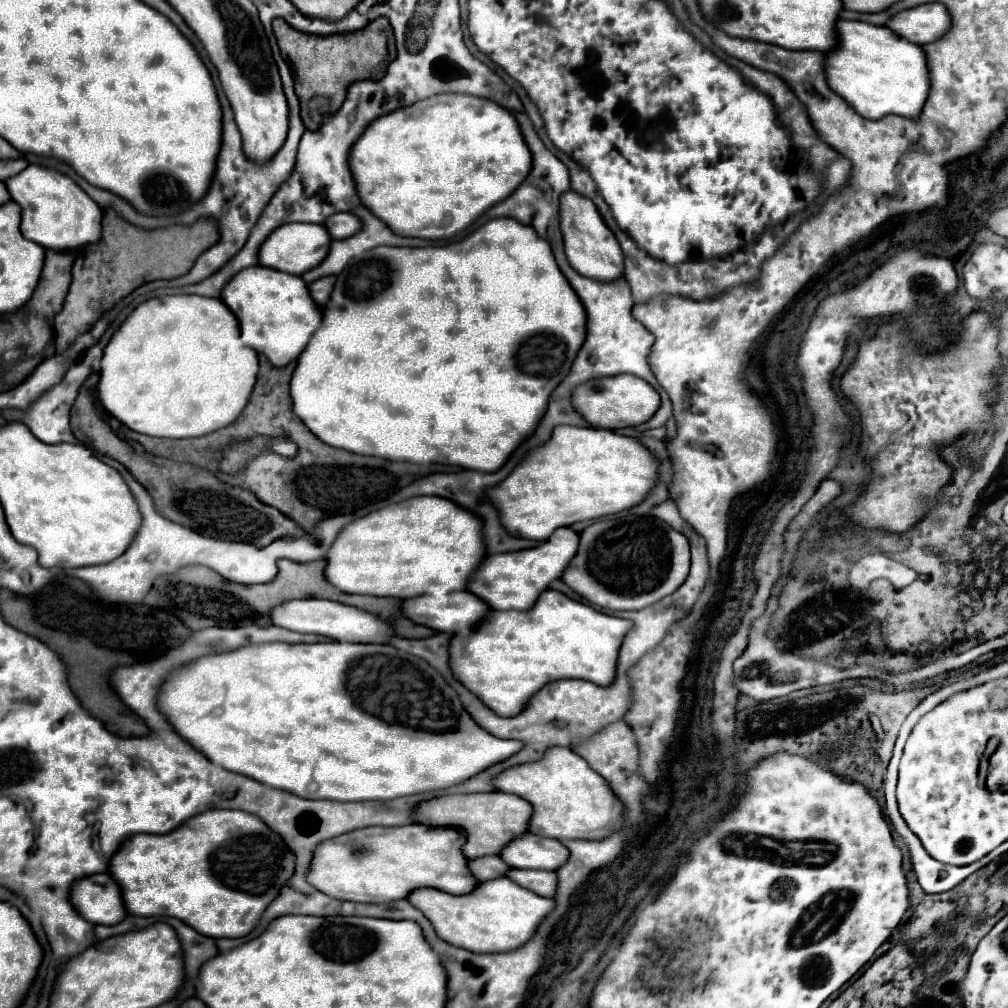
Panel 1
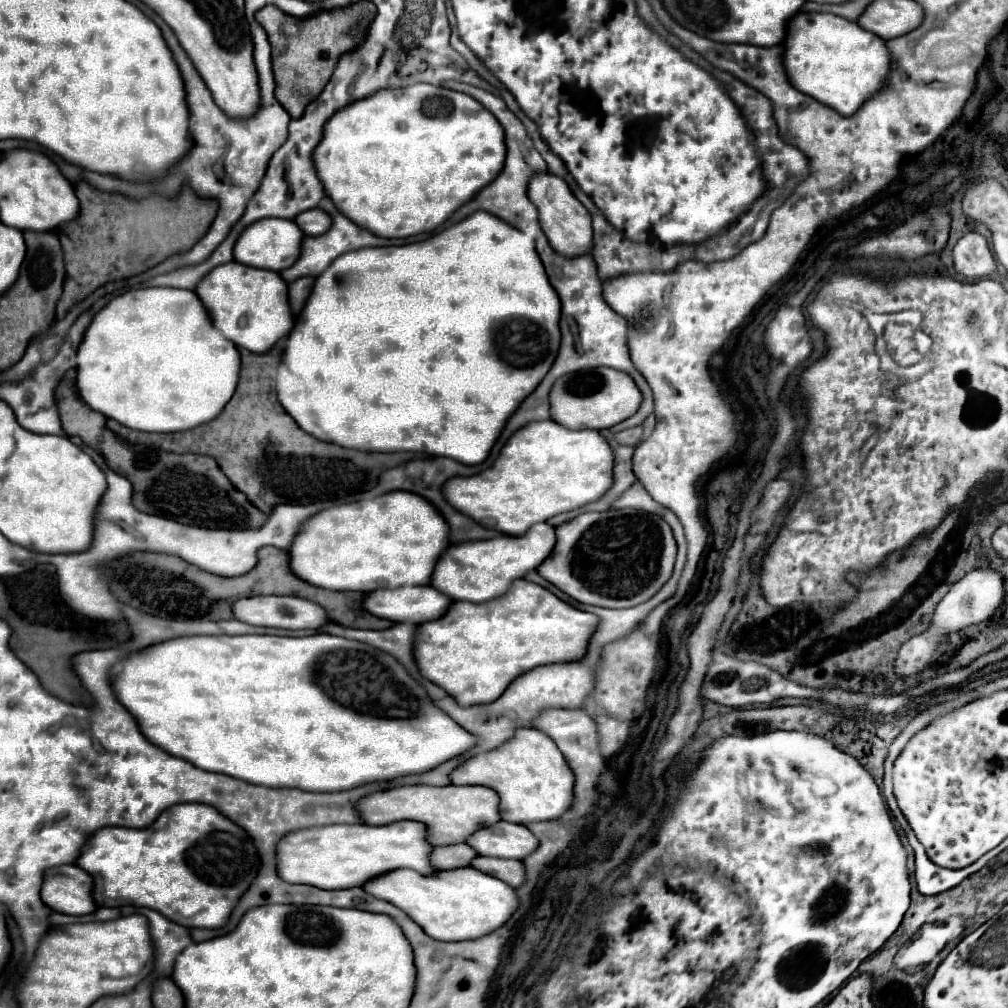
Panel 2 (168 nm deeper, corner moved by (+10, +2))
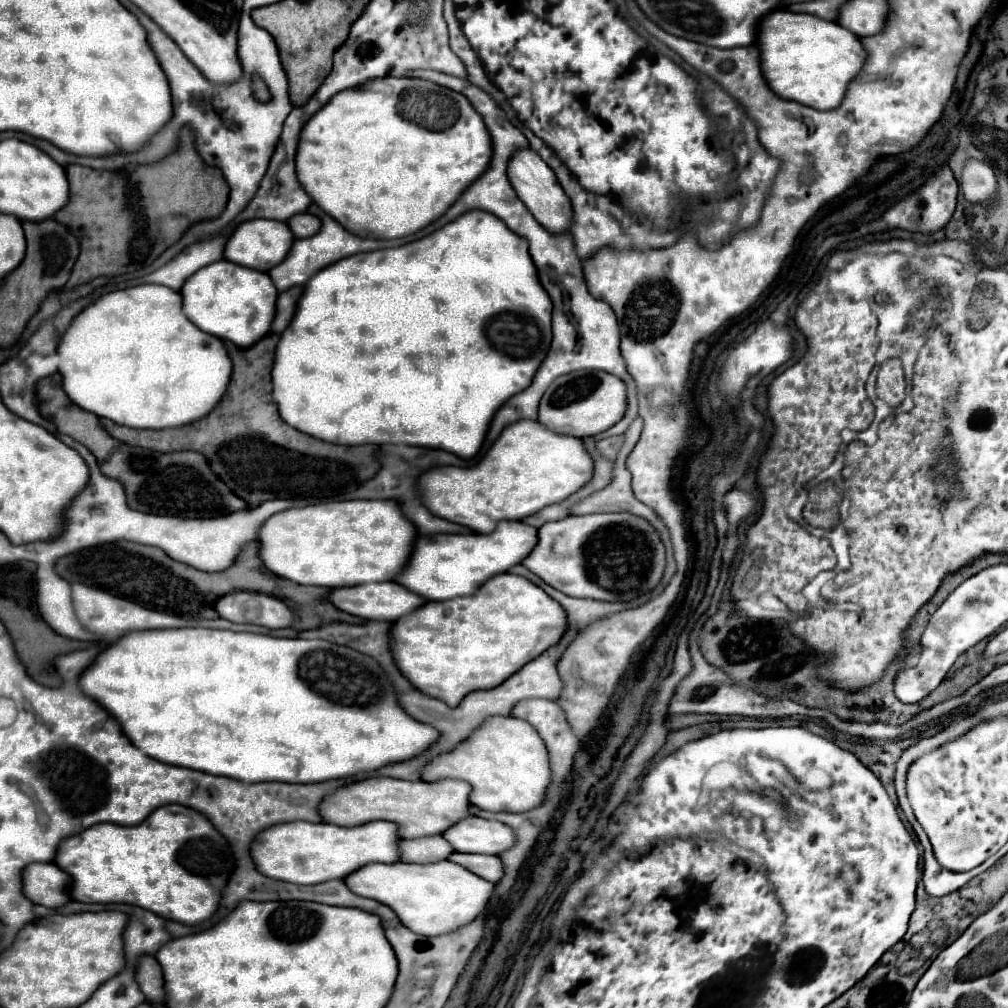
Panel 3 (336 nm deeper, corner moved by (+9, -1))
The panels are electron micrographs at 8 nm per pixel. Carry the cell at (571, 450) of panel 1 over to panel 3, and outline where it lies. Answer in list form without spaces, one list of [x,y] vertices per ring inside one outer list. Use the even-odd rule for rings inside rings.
[[[523,419],[507,425],[477,465],[435,467],[425,471],[417,485],[421,503],[433,515],[487,533],[495,521],[521,521],[547,505],[567,499],[587,483],[587,477],[591,477],[591,459],[581,439],[551,433],[539,421]]]

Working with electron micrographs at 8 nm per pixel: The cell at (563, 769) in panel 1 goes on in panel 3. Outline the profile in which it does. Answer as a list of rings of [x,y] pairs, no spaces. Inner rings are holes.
[[[491,717],[453,751],[441,753],[427,763],[421,771],[421,779],[463,779],[471,785],[469,801],[479,809],[523,813],[539,805],[543,791],[547,791],[551,783],[551,771],[543,739],[537,737],[527,721],[517,717]]]

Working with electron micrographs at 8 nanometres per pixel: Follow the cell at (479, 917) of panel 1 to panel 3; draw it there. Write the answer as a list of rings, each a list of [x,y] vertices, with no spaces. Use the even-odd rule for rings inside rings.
[[[403,861],[391,865],[371,863],[363,865],[363,869],[357,869],[355,873],[351,873],[351,877],[345,877],[343,881],[355,895],[375,899],[391,907],[397,913],[399,921],[407,925],[407,929],[423,933],[427,937],[449,933],[451,929],[459,929],[459,925],[473,921],[485,909],[493,889],[493,883],[483,881],[475,873],[449,861],[427,865]]]

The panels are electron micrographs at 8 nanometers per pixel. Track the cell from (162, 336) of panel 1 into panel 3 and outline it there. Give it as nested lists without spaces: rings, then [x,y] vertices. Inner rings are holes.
[[[137,285],[137,287],[127,287],[121,291],[111,291],[101,295],[95,303],[87,305],[77,317],[71,319],[69,327],[65,329],[63,337],[59,339],[57,345],[57,369],[63,377],[63,391],[67,393],[67,397],[77,403],[81,409],[91,411],[99,417],[107,417],[119,425],[127,425],[127,427],[135,427],[135,429],[165,429],[165,427],[179,427],[185,423],[191,423],[195,419],[205,417],[223,397],[229,379],[231,379],[231,359],[227,355],[227,349],[223,347],[221,339],[203,333],[201,329],[197,329],[181,311],[181,295],[175,293],[173,289],[167,289],[165,285]]]

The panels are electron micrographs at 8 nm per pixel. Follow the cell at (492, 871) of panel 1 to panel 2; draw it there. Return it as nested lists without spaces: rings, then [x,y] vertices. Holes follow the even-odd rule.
[[[438,846],[434,848],[434,854],[430,856],[434,866],[438,866],[438,870],[454,870],[454,868],[466,868],[470,866],[470,862],[478,856],[478,852],[468,846]]]

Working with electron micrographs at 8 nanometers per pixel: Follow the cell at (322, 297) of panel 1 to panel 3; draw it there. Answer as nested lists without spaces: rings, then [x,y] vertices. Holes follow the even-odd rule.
[[[295,287],[295,289],[287,289],[287,291],[279,293],[277,313],[275,313],[275,319],[273,319],[273,325],[271,325],[273,333],[279,335],[279,333],[283,333],[283,329],[287,329],[287,325],[293,319],[295,305],[297,305],[297,299],[301,297],[301,293],[303,293],[303,287]]]

